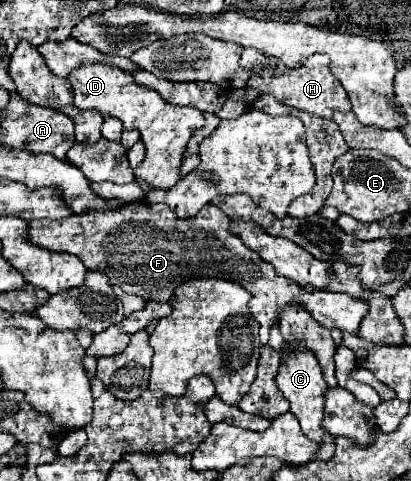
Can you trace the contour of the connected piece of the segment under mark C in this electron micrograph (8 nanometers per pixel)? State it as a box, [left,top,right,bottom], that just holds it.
[276,339,334,459]

